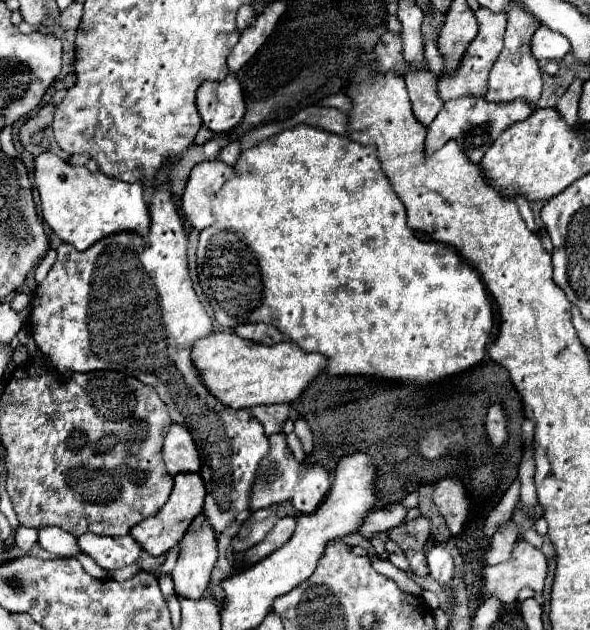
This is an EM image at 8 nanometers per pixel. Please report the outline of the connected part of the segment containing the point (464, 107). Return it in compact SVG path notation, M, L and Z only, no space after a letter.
M463 96L461 100L449 100L427 128L425 152L433 154L445 142L457 140L457 144L465 150L465 154L473 162L479 162L503 130L507 130L515 122L529 118L533 112L535 112L535 108L529 108L529 104L525 104L525 100L513 100L509 104L493 104L481 96Z

